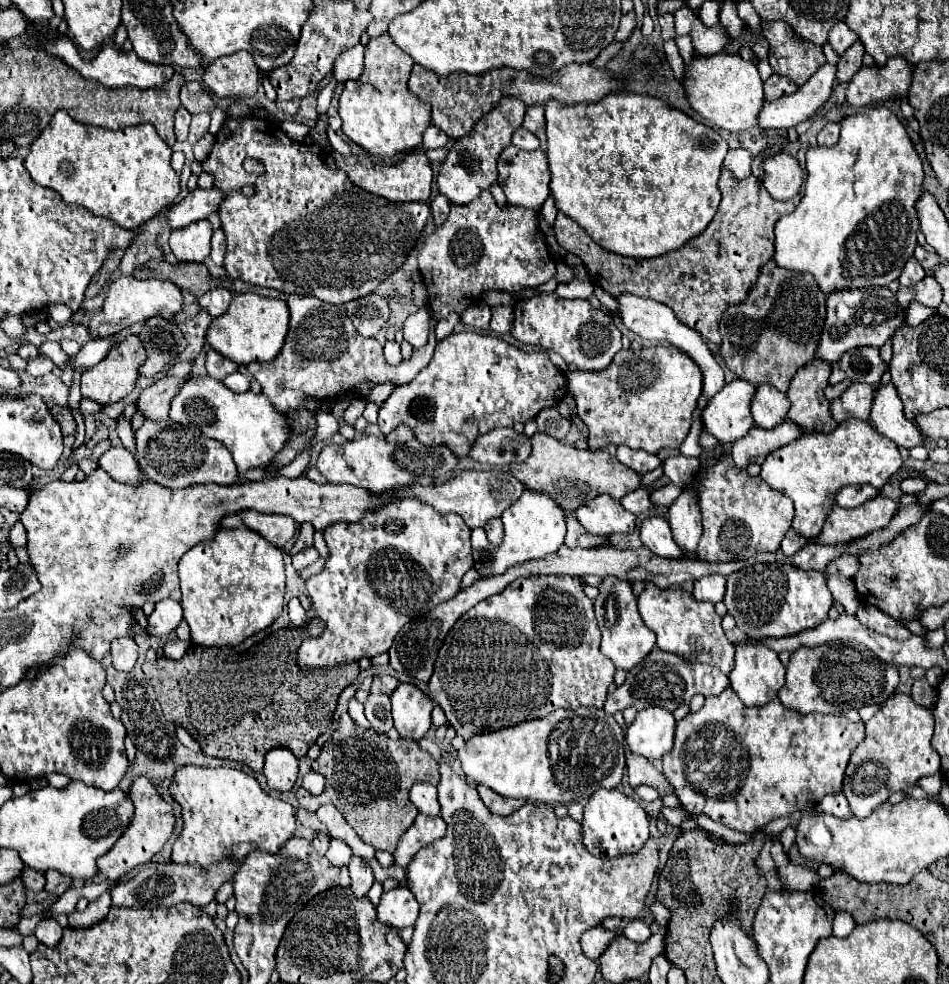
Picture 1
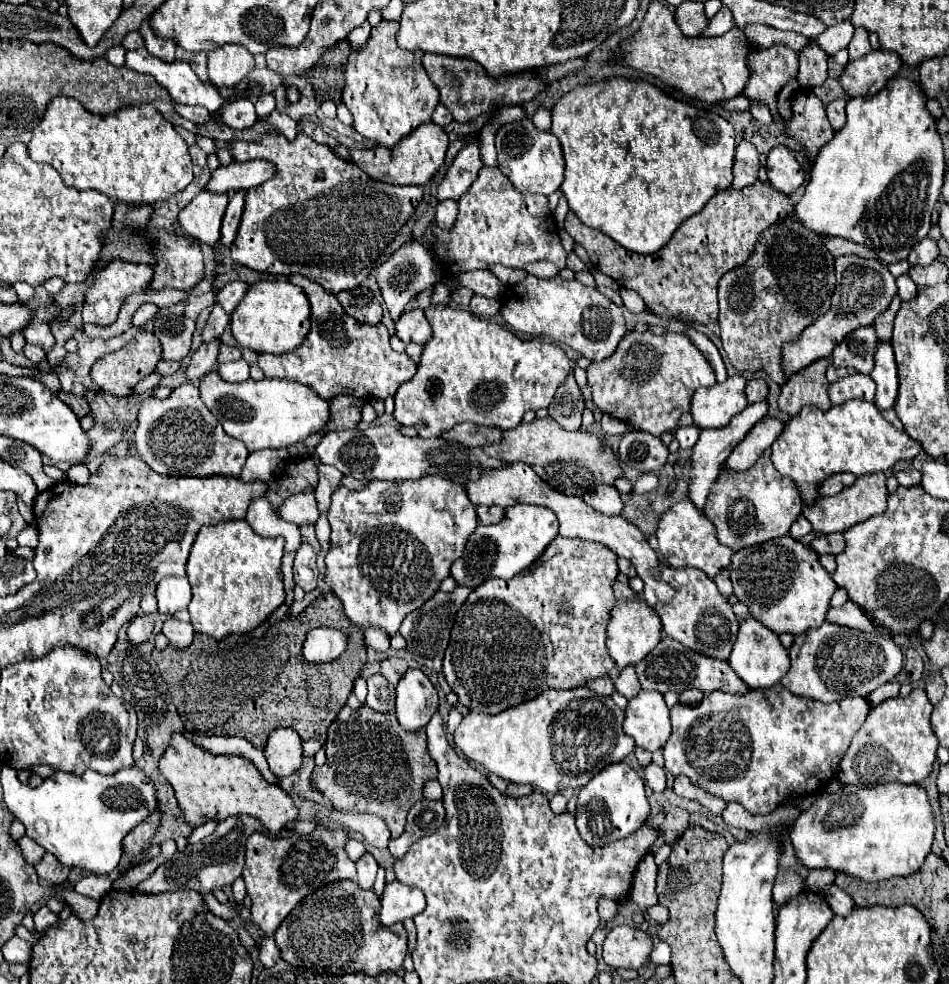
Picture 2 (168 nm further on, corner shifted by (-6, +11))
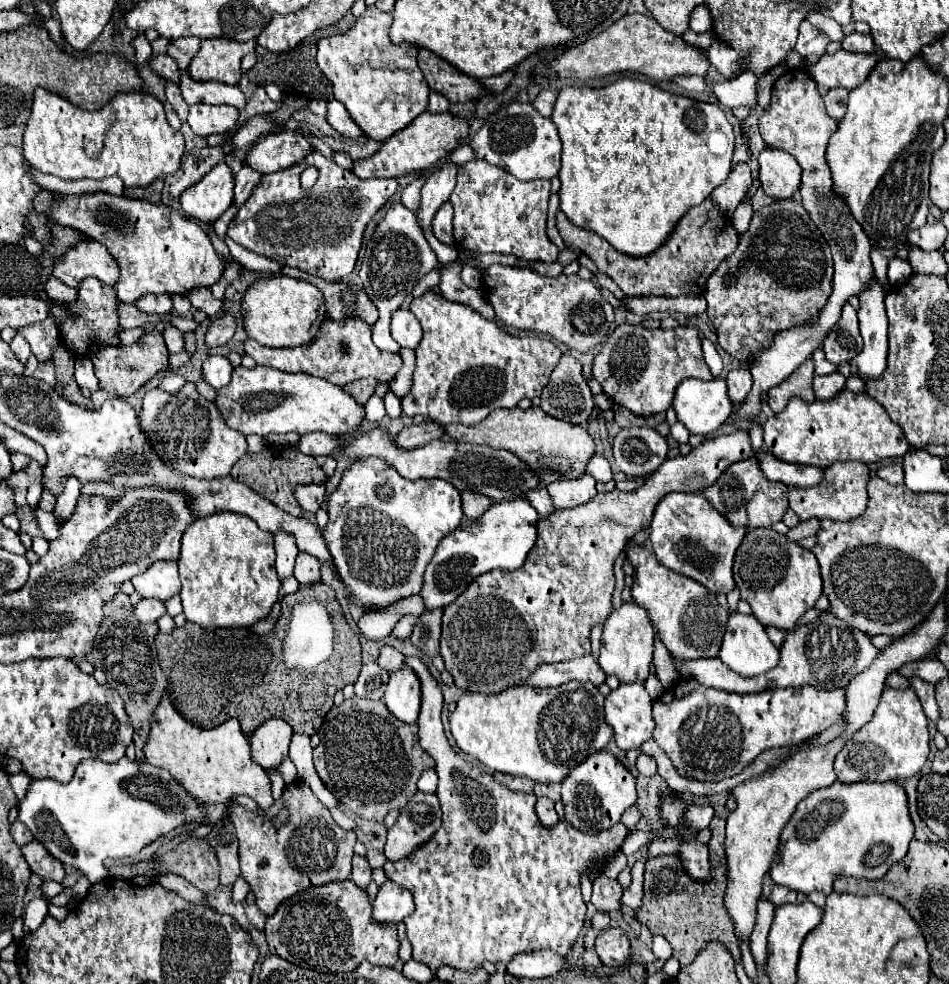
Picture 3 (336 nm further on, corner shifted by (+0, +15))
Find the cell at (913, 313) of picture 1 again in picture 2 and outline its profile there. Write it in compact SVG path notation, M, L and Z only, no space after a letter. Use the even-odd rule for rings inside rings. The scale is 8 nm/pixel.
M908 274L900 276L900 278L896 280L896 284L898 284L898 296L900 296L902 302L908 302L908 300L914 300L914 298L916 298L918 288L916 288L916 284L912 282L912 278L910 278Z

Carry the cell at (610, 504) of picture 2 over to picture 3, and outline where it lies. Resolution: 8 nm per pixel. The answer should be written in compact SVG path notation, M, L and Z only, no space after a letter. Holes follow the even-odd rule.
M586 476L574 480L556 480L546 486L556 508L574 508L590 502L596 496L596 480Z

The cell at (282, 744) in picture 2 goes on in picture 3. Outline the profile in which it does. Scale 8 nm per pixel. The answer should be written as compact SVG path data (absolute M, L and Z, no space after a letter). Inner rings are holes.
M268 720L250 736L252 760L264 770L276 768L288 756L288 744L292 738L292 728L282 720Z

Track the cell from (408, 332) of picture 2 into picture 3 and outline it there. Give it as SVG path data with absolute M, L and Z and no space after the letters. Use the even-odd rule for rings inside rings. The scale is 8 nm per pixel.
M398 310L392 314L392 338L402 348L416 348L422 340L422 328L410 310Z

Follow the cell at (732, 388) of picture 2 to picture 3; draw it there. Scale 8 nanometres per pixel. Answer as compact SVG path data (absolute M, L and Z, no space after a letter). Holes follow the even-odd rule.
M690 378L678 384L672 408L678 422L682 422L688 432L710 434L728 420L732 402L726 394L726 382L722 378L714 378L710 382Z

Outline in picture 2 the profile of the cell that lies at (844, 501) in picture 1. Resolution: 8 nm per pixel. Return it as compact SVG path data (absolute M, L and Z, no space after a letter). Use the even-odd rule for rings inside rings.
M840 472L840 474L824 480L824 486L820 488L820 494L822 496L834 496L834 494L842 492L844 488L852 486L854 482L856 482L856 476L852 476L852 472Z

